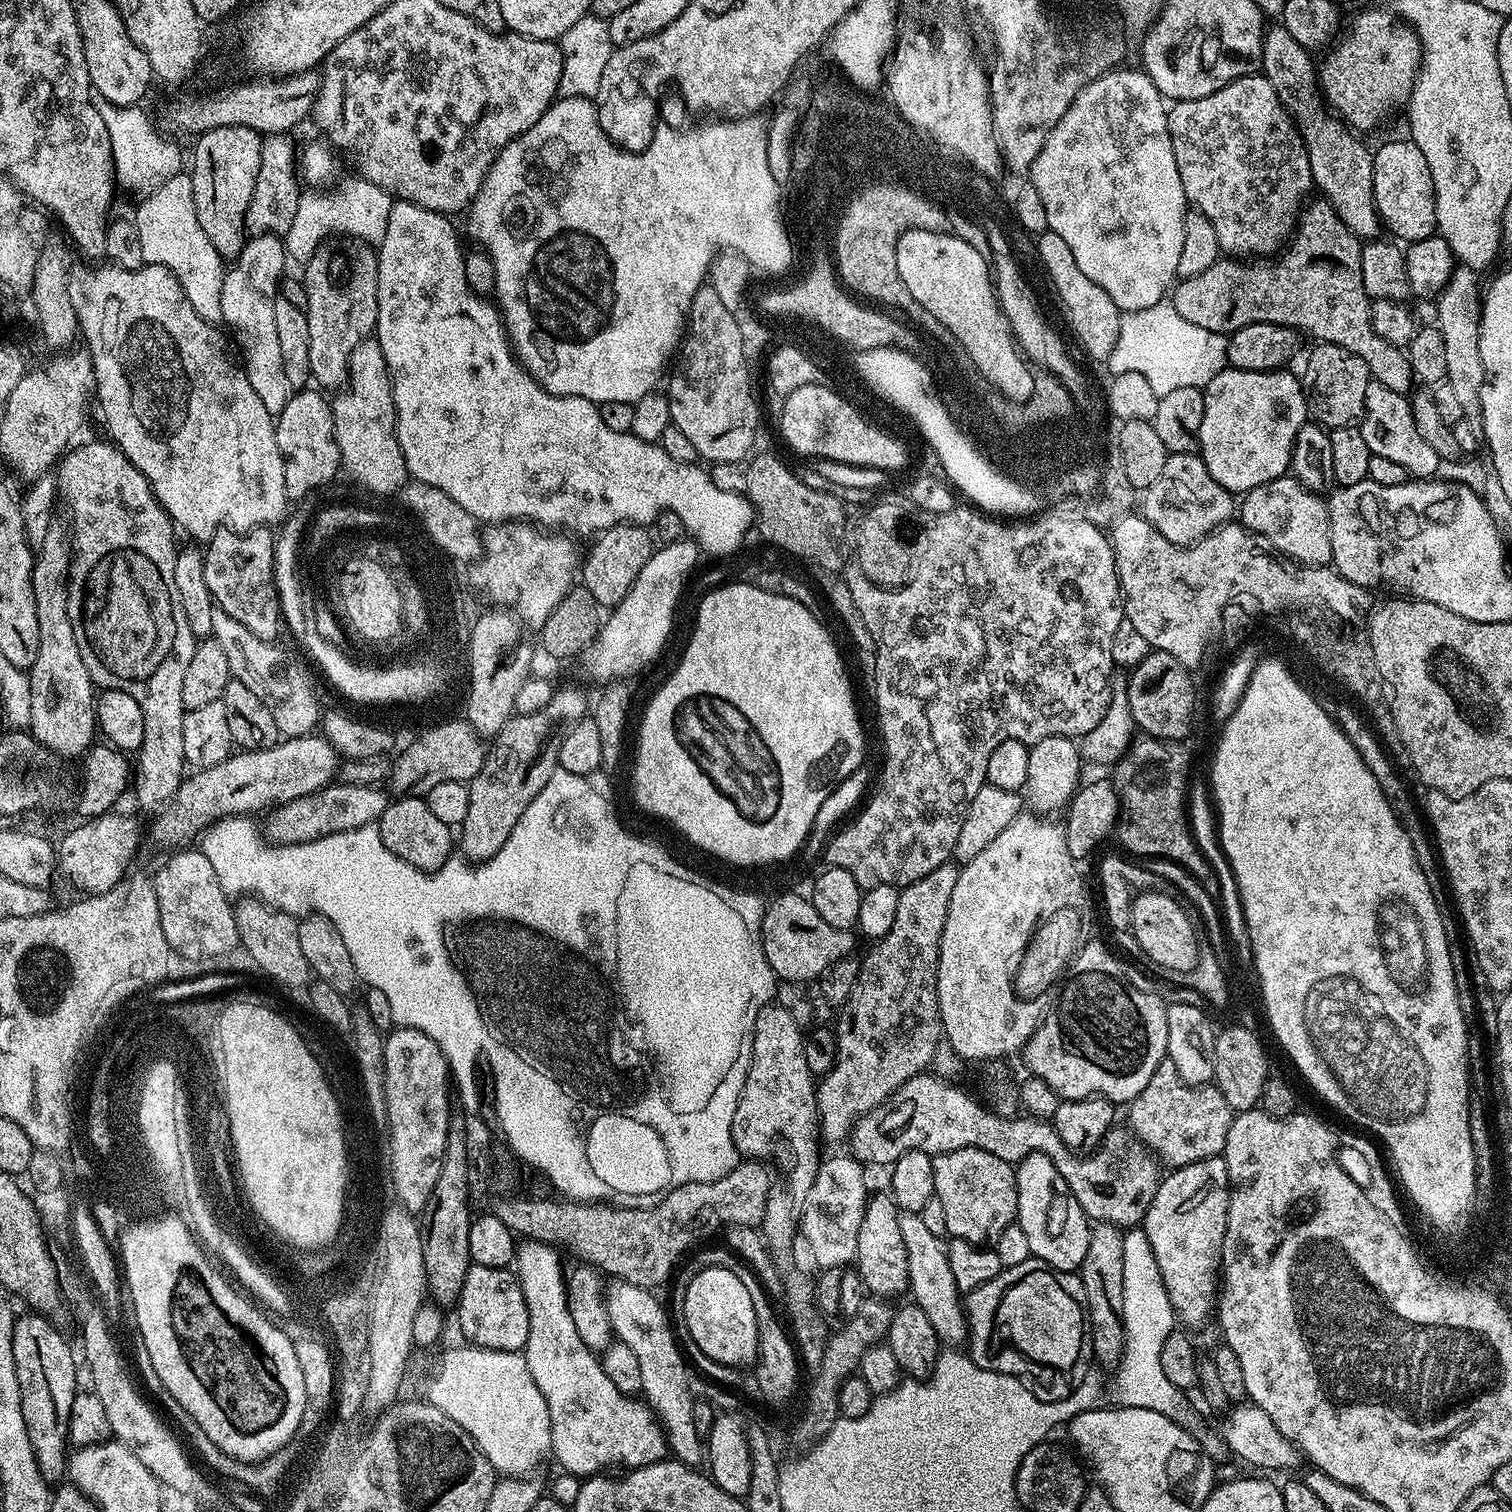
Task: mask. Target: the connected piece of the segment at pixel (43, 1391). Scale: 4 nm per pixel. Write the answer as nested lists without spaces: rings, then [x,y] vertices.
[[[35,1310],[16,1316],[12,1349],[14,1370],[18,1374],[18,1390],[22,1402],[22,1422],[26,1422],[26,1434],[38,1462],[38,1470],[49,1482],[65,1479],[70,1459],[68,1423],[70,1410],[78,1391],[76,1385],[76,1360],[68,1340],[51,1324],[47,1315]]]

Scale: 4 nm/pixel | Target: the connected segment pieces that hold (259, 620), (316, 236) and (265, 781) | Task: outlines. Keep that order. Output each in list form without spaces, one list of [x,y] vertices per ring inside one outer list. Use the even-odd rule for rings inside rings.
[[[222,528],[207,541],[203,549],[206,586],[210,590],[215,607],[230,614],[230,618],[234,618],[237,622],[242,622],[246,630],[254,634],[260,632],[263,640],[275,641],[277,636],[272,632],[272,610],[266,610],[266,614],[258,614],[256,594],[248,594],[248,540],[240,538],[246,538],[246,532],[234,532],[231,528]]]
[[[363,187],[342,188],[334,194],[318,192],[310,199],[302,198],[298,214],[294,214],[290,230],[283,239],[287,257],[293,261],[307,262],[324,241],[337,235],[352,236],[364,243],[378,244],[385,236],[394,198],[381,188]]]
[[[320,734],[290,736],[274,746],[253,752],[237,751],[218,762],[218,766],[201,768],[185,775],[167,808],[153,819],[157,820],[152,824],[152,836],[158,843],[175,849],[180,846],[175,844],[191,836],[199,837],[205,828],[226,816],[256,814],[252,812],[264,814],[294,798],[327,788],[337,779],[341,764],[341,757],[334,746]]]

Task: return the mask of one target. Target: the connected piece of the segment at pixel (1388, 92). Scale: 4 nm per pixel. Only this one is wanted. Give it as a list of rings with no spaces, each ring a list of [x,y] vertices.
[[[1368,8],[1358,13],[1349,24],[1347,21],[1338,39],[1323,53],[1324,61],[1318,64],[1318,83],[1327,107],[1360,134],[1382,127],[1399,108],[1400,111],[1407,109],[1416,77],[1420,74],[1422,53],[1418,34],[1395,12],[1384,8]]]

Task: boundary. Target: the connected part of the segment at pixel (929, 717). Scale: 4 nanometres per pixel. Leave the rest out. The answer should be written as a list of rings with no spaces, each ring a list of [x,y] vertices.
[[[888,500],[885,504],[878,503],[868,504],[861,511],[864,513],[853,524],[851,521],[847,525],[842,575],[862,614],[862,622],[866,622],[866,630],[870,630],[876,643],[876,716],[880,719],[880,732],[884,735],[884,769],[880,772],[880,781],[875,781],[876,793],[867,797],[868,805],[864,804],[855,813],[857,816],[853,824],[846,825],[827,841],[822,852],[831,867],[850,870],[861,890],[883,884],[905,888],[918,882],[918,878],[926,878],[930,870],[938,870],[938,866],[953,859],[966,810],[970,802],[974,802],[974,794],[978,794],[986,783],[986,765],[990,763],[990,754],[994,754],[994,749],[1002,746],[1002,742],[1017,740],[1031,746],[1051,736],[1083,738],[1094,730],[1094,726],[1098,726],[1098,722],[1102,722],[1114,687],[1112,647],[1116,644],[1120,623],[1123,625],[1126,620],[1112,541],[1105,533],[1103,536],[1100,533],[1103,531],[1095,524],[1072,514],[1040,514],[1035,518],[1009,522],[972,506],[958,506],[946,514],[926,514],[926,510],[913,508],[908,502],[895,504]]]

